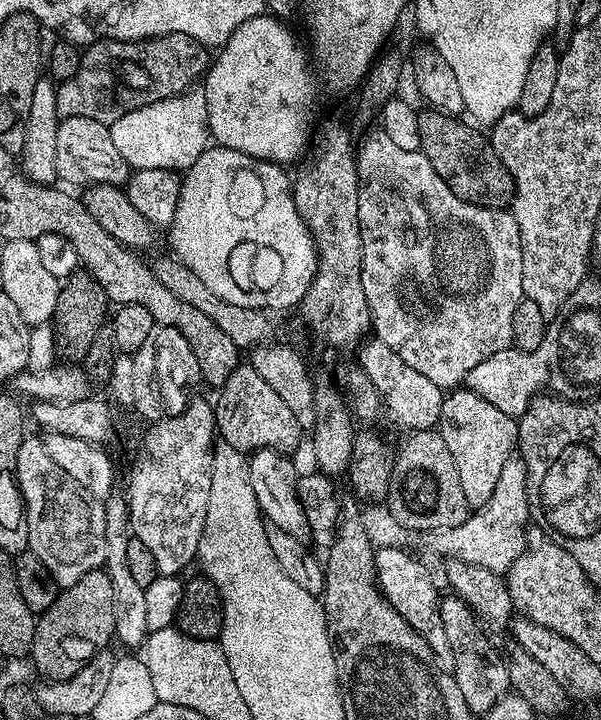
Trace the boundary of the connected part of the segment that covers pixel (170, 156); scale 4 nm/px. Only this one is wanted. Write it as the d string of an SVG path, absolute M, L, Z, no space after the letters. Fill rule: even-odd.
M170 106L159 110L139 110L137 112L125 112L122 118L118 118L110 125L114 147L118 154L129 166L129 169L138 168L171 168L173 170L186 170L200 157L205 148L209 147L210 136L206 131L208 115L206 106Z

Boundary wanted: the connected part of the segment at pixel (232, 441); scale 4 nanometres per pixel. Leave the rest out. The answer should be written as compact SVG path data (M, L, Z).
M251 363L237 364L219 392L220 397L214 400L214 411L216 430L223 443L245 454L251 454L258 448L277 448L279 452L287 453L288 448L299 446L302 429L298 418L294 418L294 410L290 410L290 406L274 394L266 378L262 378Z

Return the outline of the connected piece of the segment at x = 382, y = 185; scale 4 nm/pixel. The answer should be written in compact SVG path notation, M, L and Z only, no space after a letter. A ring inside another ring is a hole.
M372 126L363 136L356 157L360 179L358 222L362 234L362 290L366 290L372 316L371 331L402 362L424 372L430 382L445 390L455 389L467 381L478 362L486 362L490 354L512 344L514 310L524 299L518 222L511 211L474 206L458 198L438 178L423 152L402 150L387 128Z

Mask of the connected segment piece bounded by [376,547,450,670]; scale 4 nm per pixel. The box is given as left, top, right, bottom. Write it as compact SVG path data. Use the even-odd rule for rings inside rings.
M401 548L376 549L376 583L385 599L406 623L420 636L436 657L437 668L444 670L449 667L450 653L446 642L446 630L442 630L442 618L436 596L436 584L428 573L428 568L420 560L415 560L410 551Z

